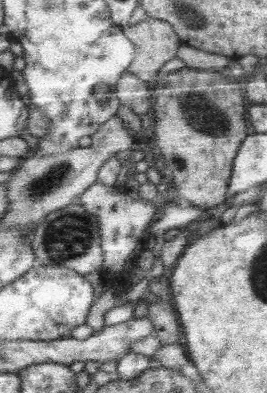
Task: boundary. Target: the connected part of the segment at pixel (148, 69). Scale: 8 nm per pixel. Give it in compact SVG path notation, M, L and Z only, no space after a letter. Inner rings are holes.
M147 17L125 27L127 38L135 46L134 60L128 71L148 82L157 70L175 58L181 42L167 21Z

